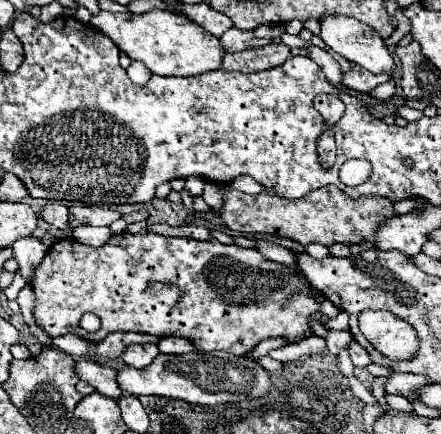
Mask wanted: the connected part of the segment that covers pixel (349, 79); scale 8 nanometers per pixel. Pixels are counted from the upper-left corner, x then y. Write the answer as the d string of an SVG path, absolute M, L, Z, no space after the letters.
M358 65L352 67L348 73L344 73L342 77L342 83L350 89L356 89L356 91L362 91L362 93L368 93L370 89L374 89L376 85L380 83L386 83L390 77L388 75L374 75L374 73L368 73L364 69L360 69Z

